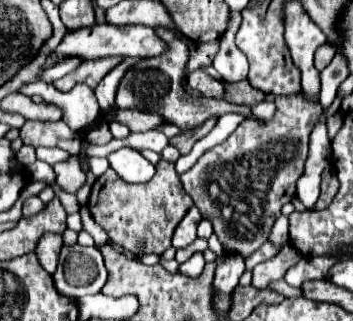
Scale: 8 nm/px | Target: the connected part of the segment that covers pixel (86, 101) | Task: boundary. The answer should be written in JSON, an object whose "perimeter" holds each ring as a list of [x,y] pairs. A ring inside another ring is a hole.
{"perimeter":[[[32,83],[22,87],[22,91],[32,91],[32,95],[40,95],[42,101],[54,103],[62,111],[62,121],[72,129],[80,131],[88,127],[90,123],[98,121],[102,115],[102,109],[96,101],[96,95],[86,85],[76,85],[68,93],[60,93],[50,83]]]}

